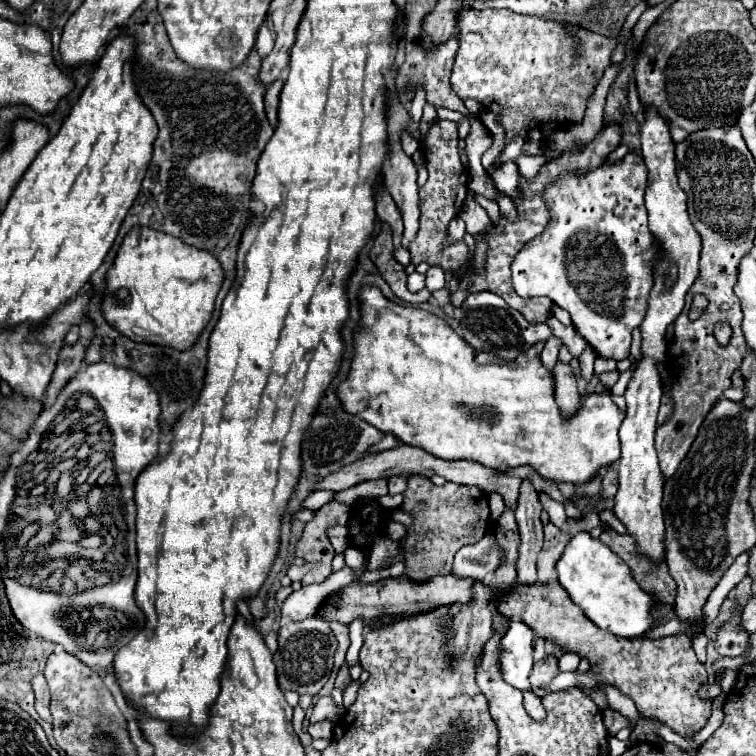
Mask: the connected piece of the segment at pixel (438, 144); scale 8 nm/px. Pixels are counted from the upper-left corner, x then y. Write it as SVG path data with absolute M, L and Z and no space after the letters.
M437 120L421 142L421 152L427 162L429 180L419 190L419 198L421 198L419 200L419 210L421 210L419 232L417 232L417 238L409 246L411 264L415 264L415 266L421 262L429 262L429 264L443 266L445 272L449 272L449 270L457 272L461 268L461 264L467 260L465 242L453 244L453 246L443 246L443 242L447 238L447 224L459 214L461 202L467 196L467 172L465 172L465 166L461 164L457 144L459 144L457 124L449 122L449 120Z

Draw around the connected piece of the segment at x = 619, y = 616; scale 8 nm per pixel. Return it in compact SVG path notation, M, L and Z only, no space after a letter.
M579 532L567 544L561 560L557 562L557 574L571 600L581 606L585 616L599 628L629 640L641 638L651 628L655 628L657 620L651 610L657 600L637 584L629 566L601 540L593 540L589 532Z

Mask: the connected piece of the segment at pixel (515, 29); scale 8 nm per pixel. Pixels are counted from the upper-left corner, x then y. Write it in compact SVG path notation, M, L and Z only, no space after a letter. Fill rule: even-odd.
M461 8L459 16L457 16L457 28L459 28L459 50L457 50L457 56L455 56L455 66L453 66L453 74L451 74L451 88L457 92L457 96L461 100L465 98L475 98L479 100L487 110L495 112L499 122L505 126L507 130L507 142L513 138L513 136L521 136L525 140L537 140L541 142L543 140L543 134L549 136L553 132L553 128L557 124L553 122L567 122L567 124L577 124L583 120L585 116L585 108L587 108L587 100L595 88L595 84L599 82L599 78L603 76L603 70L611 64L611 52L615 50L615 44L617 44L617 38L605 38L601 34L595 34L595 32L589 32L589 30L583 30L579 26L567 26L563 22L555 22L555 20L541 20L541 18L535 18L535 16L523 16L523 14L517 14L517 12L511 12L511 10L475 10L475 8ZM571 36L577 38L577 44L571 40Z

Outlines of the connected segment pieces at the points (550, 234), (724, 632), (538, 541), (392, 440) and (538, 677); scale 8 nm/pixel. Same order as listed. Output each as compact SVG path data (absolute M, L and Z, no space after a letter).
M629 152L623 160L619 162L605 162L603 166L587 172L587 174L569 174L563 172L559 174L553 182L549 182L543 190L543 200L549 208L549 224L545 226L545 230L529 240L521 252L515 256L513 264L511 264L511 272L513 272L513 288L521 298L535 298L535 296L547 296L551 298L559 308L567 310L571 314L573 326L575 330L593 346L593 350L603 356L603 358L613 358L613 360L623 360L629 356L629 348L631 348L631 332L635 328L641 326L645 312L647 312L647 300L649 300L649 292L655 284L655 272L651 272L651 268L655 268L655 240L651 240L651 230L647 228L647 210L645 210L645 186L647 186L647 166L643 162L643 158L635 152Z
M735 610L735 614L721 624L717 632L717 644L715 650L721 656L745 656L749 650L749 632L739 624L741 610Z
M523 480L519 504L515 508L517 528L521 534L519 544L519 560L517 560L517 580L521 584L535 584L537 582L537 554L543 546L543 524L539 520L543 506L539 502L537 492L533 490L529 480Z
M385 436L379 444L375 444L375 446L371 446L369 450L367 450L365 455L370 454L379 454L379 452L385 452L385 450L391 450L391 448L395 448L399 442L397 442L397 438L395 436Z
M549 656L549 658L539 660L533 666L531 676L529 676L529 682L531 682L531 686L541 686L541 684L551 682L555 676L557 676L557 658Z

